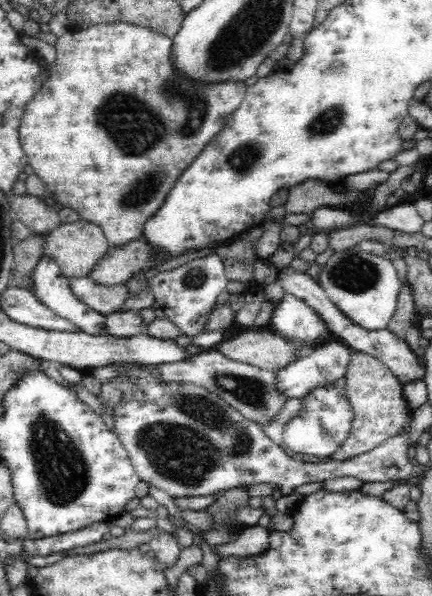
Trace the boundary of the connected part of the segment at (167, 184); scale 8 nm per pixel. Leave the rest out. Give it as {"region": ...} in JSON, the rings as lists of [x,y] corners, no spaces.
{"region":[[[101,23],[91,25],[89,28],[81,29],[81,32],[72,32],[65,34],[64,36],[59,37],[59,41],[56,46],[57,52],[57,62],[55,62],[55,66],[51,68],[51,78],[43,84],[43,88],[37,91],[37,94],[33,96],[33,100],[29,101],[27,104],[27,108],[25,108],[25,114],[22,116],[21,124],[18,126],[18,138],[20,138],[22,147],[24,148],[25,154],[28,158],[28,164],[35,169],[35,175],[45,183],[47,188],[47,195],[55,196],[55,200],[64,206],[65,208],[73,208],[73,210],[77,210],[79,216],[83,220],[87,220],[88,222],[92,222],[93,224],[97,224],[102,228],[102,231],[105,233],[106,239],[108,240],[108,244],[112,246],[123,246],[123,244],[127,244],[129,240],[141,238],[141,230],[143,230],[145,225],[145,220],[149,219],[149,216],[153,216],[155,212],[157,212],[157,208],[160,208],[161,204],[164,203],[165,198],[167,198],[168,192],[173,189],[173,186],[177,183],[177,180],[182,176],[182,173],[185,172],[187,168],[189,168],[190,164],[193,160],[196,159],[196,156],[220,133],[221,128],[224,127],[227,118],[231,116],[241,106],[243,100],[246,96],[246,89],[244,82],[237,81],[225,81],[223,84],[194,84],[194,82],[190,82],[190,80],[186,80],[184,76],[180,76],[174,72],[173,61],[170,60],[170,56],[173,55],[173,41],[172,37],[162,36],[161,33],[153,32],[152,29],[148,29],[147,27],[139,27],[139,25],[134,25],[131,23]]]}

